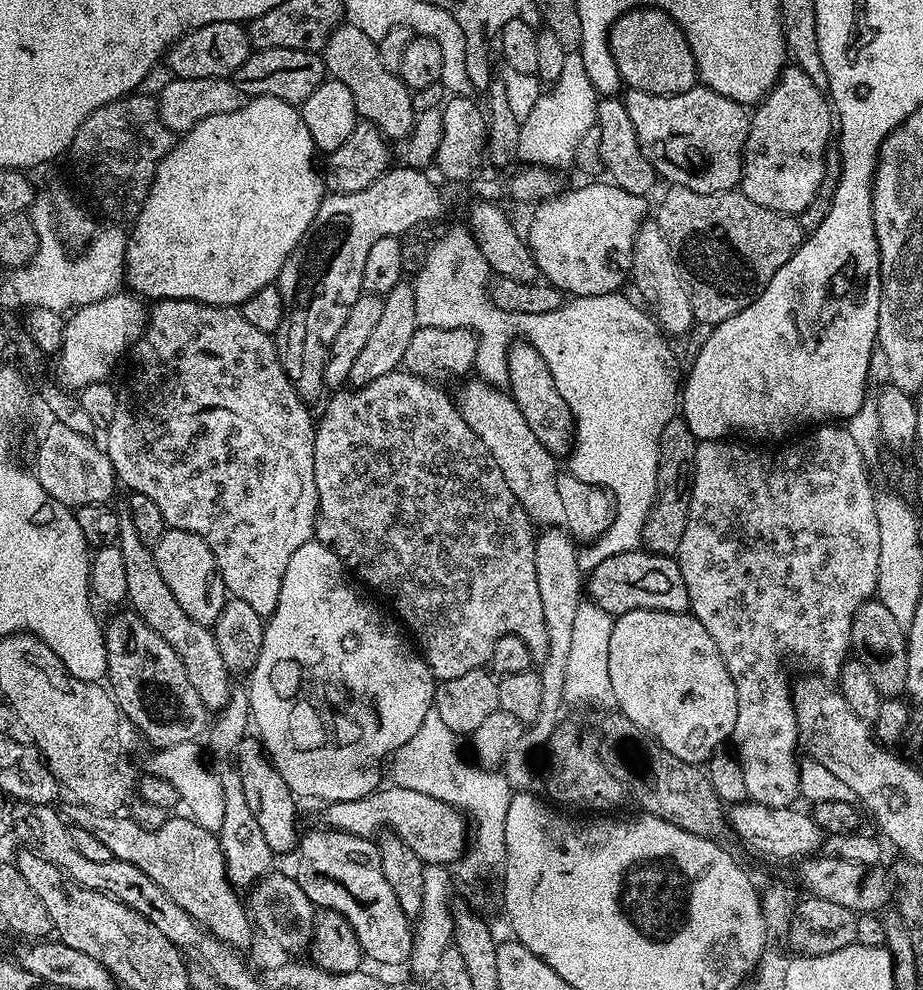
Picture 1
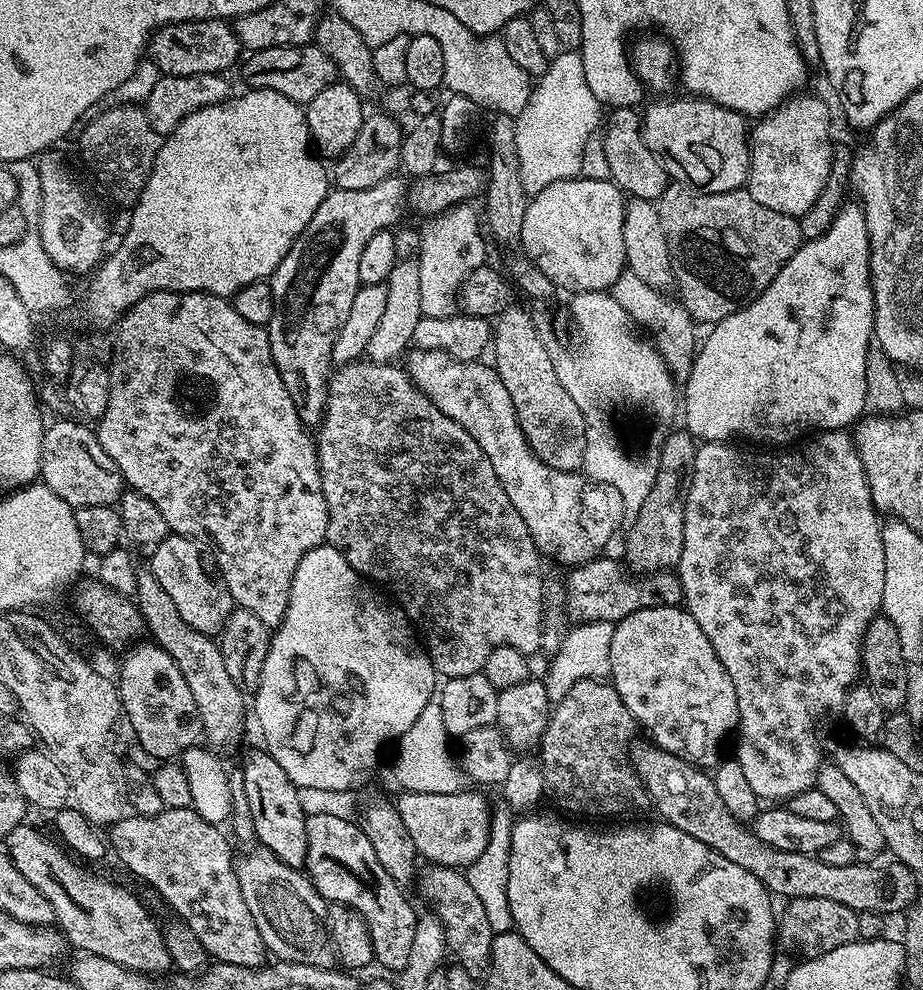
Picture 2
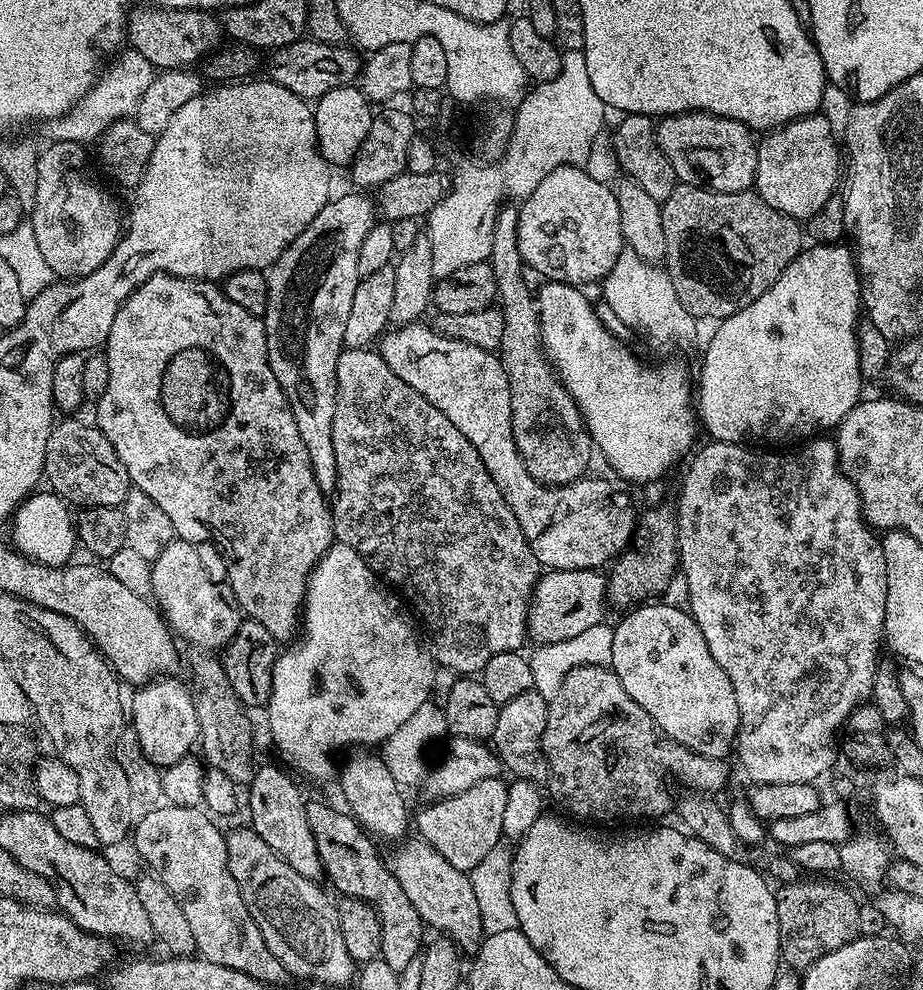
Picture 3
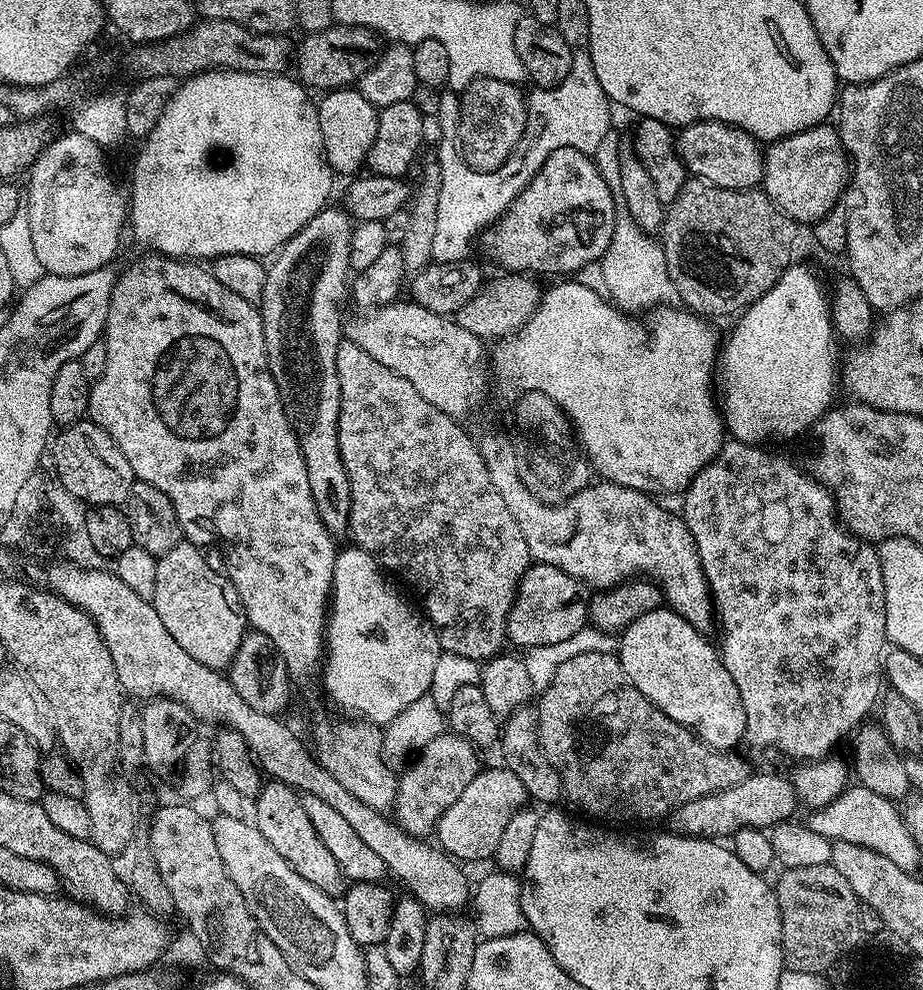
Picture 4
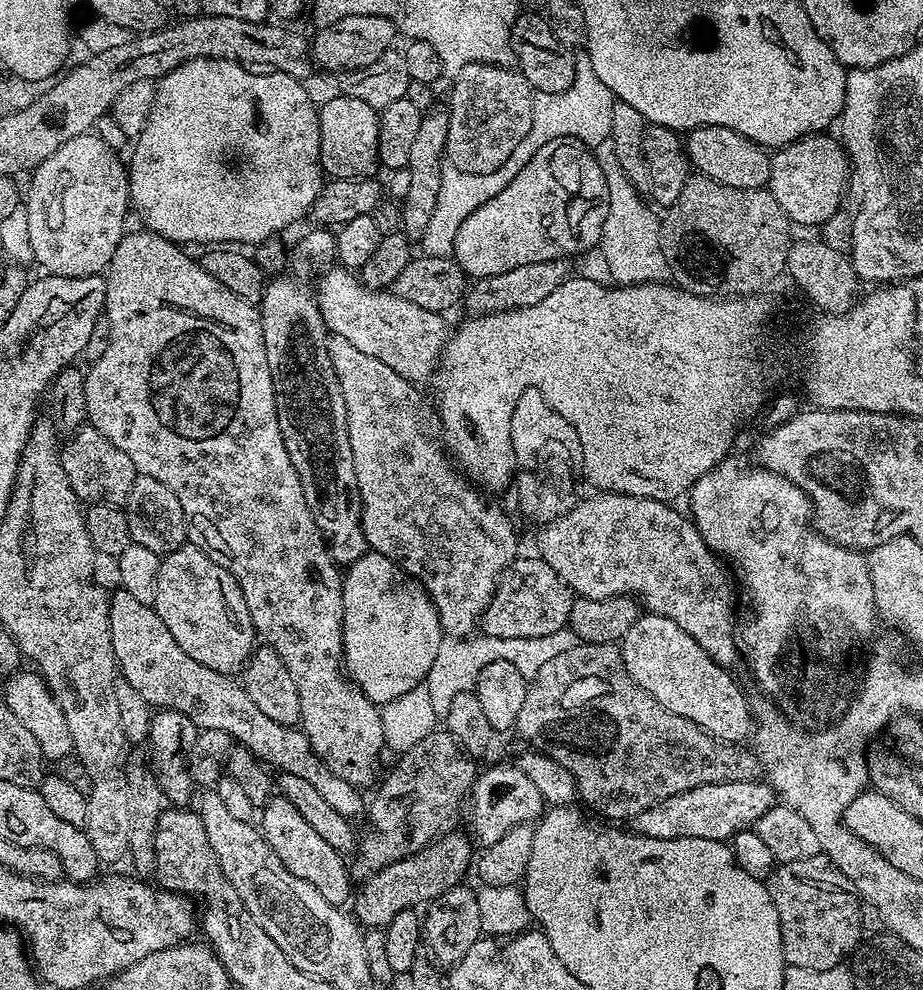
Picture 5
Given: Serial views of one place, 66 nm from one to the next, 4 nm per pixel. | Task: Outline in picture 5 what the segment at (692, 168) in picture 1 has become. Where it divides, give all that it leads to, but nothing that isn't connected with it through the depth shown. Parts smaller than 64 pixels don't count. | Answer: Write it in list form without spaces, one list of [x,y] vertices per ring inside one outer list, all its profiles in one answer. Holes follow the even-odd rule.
[[[726,126],[693,128],[686,136],[686,151],[689,165],[699,175],[714,182],[722,182],[722,186],[762,188],[770,178],[772,157],[766,149],[750,138],[738,134],[738,130],[730,130]]]

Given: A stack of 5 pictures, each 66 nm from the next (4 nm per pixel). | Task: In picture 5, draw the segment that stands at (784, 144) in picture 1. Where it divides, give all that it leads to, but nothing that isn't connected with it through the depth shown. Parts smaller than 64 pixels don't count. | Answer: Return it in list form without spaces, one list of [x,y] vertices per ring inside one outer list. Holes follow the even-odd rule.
[[[817,134],[804,136],[784,148],[771,153],[772,165],[767,189],[778,198],[778,206],[787,214],[793,225],[819,226],[830,214],[841,211],[846,193],[850,188],[850,161],[844,145],[835,135]]]

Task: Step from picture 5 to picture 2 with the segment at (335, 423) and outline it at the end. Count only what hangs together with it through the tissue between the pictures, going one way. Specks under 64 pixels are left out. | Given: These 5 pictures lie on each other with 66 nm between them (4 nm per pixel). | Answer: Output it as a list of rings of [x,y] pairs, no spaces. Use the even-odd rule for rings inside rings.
[[[397,174],[388,176],[378,182],[378,186],[370,186],[366,190],[329,191],[322,206],[314,210],[314,218],[310,218],[306,230],[302,230],[302,234],[292,243],[286,258],[282,258],[270,277],[274,294],[274,314],[270,314],[270,322],[266,326],[270,338],[270,354],[274,354],[274,366],[278,366],[278,374],[282,374],[282,382],[286,390],[290,390],[298,418],[305,426],[319,425],[324,419],[328,381],[334,371],[334,342],[338,338],[338,330],[342,330],[346,317],[350,315],[354,294],[362,287],[358,278],[358,258],[362,258],[362,250],[366,242],[374,238],[374,234],[401,223],[400,215],[406,212],[409,187],[409,181]]]

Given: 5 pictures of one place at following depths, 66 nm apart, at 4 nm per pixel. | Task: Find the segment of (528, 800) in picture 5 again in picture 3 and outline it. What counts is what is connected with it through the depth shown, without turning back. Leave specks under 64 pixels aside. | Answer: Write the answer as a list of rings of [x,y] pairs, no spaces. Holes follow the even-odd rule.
[[[486,778],[470,790],[462,790],[462,794],[445,796],[443,800],[425,803],[420,813],[415,813],[414,828],[419,839],[425,840],[450,866],[458,866],[458,870],[469,873],[490,850],[494,850],[502,840],[502,814],[506,811],[506,794],[508,784],[500,778]]]

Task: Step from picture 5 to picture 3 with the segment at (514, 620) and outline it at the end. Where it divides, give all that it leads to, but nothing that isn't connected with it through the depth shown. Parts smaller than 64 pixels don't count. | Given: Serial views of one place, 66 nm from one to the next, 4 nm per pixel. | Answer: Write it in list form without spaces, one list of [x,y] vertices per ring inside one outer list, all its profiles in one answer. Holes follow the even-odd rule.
[[[595,568],[548,570],[537,580],[532,591],[526,636],[536,646],[566,642],[566,638],[575,638],[582,630],[590,630],[590,626],[605,623],[607,612],[610,612],[608,581],[603,571]]]

